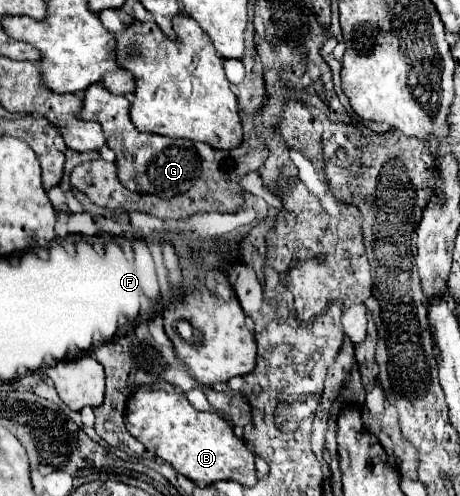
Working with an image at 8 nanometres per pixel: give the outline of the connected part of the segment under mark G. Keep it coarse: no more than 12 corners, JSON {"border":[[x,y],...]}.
{"border":[[84,91],[80,119],[98,121],[134,193],[172,199],[202,173],[188,139],[146,135],[128,97]]}

